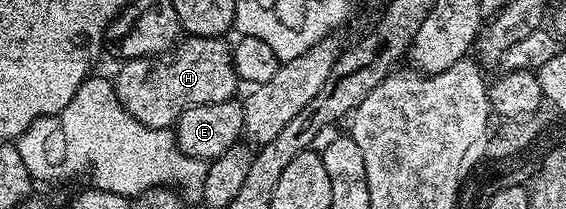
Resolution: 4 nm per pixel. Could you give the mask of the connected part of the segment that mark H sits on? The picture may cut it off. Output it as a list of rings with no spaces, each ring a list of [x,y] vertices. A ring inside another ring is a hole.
[[[188,35],[181,38],[180,42],[171,51],[146,59],[123,60],[114,74],[114,86],[118,101],[142,125],[147,127],[171,128],[180,114],[197,103],[226,103],[233,98],[232,95],[238,88],[236,70],[234,69],[233,48],[224,44],[223,38],[200,37]]]

